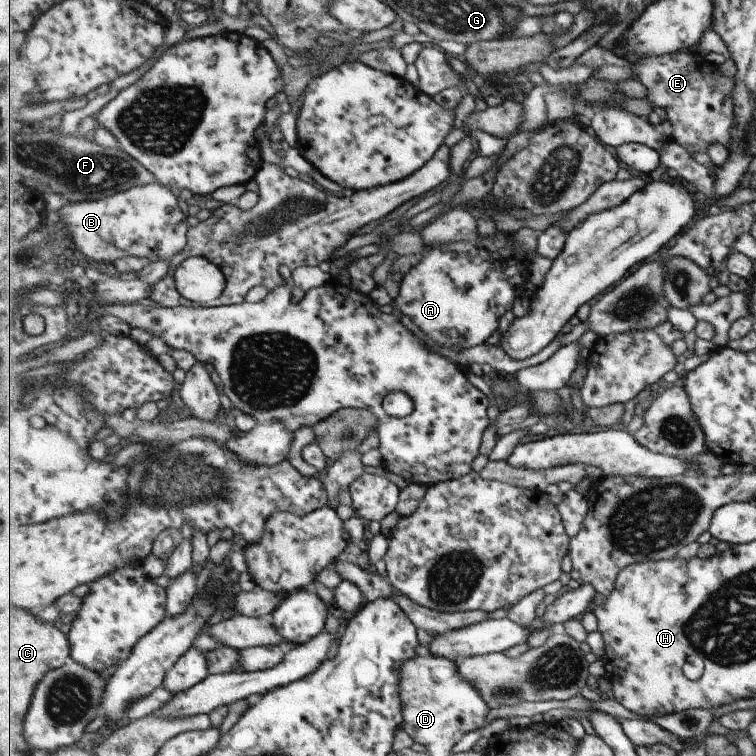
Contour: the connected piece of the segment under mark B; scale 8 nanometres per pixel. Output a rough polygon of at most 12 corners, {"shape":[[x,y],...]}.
{"shape":[[135,186],[58,212],[76,250],[113,264],[182,253],[175,192]]}

